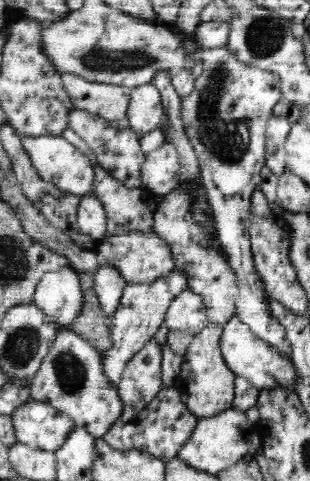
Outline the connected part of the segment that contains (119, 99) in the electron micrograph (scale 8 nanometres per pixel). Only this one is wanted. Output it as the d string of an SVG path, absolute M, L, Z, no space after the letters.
M67 72L61 75L61 79L74 109L89 112L108 121L127 116L131 88L117 84L107 87Z

